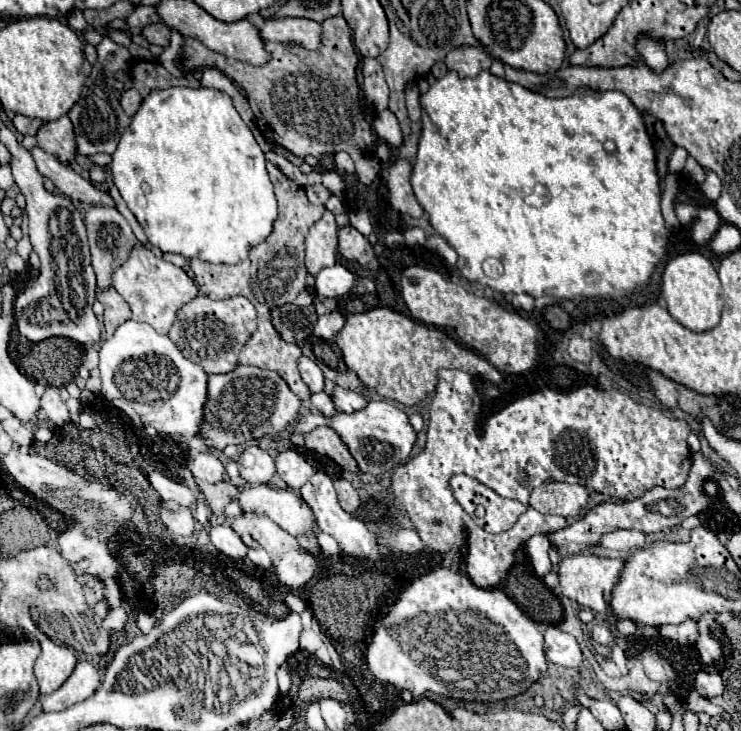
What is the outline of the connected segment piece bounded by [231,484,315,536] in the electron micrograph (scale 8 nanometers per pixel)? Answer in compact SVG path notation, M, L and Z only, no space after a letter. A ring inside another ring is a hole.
M255 484L243 488L237 496L231 498L243 510L243 514L251 512L257 516L267 516L275 524L279 524L289 534L309 534L311 524L315 522L309 506L291 490L271 488L267 484Z

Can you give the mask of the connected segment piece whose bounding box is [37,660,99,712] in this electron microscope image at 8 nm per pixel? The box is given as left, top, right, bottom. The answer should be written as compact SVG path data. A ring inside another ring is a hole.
M81 660L75 668L75 672L67 678L67 682L43 696L39 694L37 696L37 702L41 704L41 710L43 712L61 712L61 710L67 710L83 700L87 700L89 696L93 696L93 692L97 690L99 686L99 672L93 664L89 664L87 660Z

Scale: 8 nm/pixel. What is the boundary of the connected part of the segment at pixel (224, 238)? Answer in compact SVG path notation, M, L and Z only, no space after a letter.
M167 88L167 90L151 92L143 100L139 112L131 120L131 126L123 132L123 136L119 140L119 146L117 146L117 150L113 154L113 162L111 162L111 174L113 174L113 182L119 188L125 204L135 214L137 222L143 226L149 242L153 246L157 246L161 252L181 254L187 260L199 258L199 260L213 262L213 264L239 264L241 260L245 260L249 256L249 250L253 246L261 244L271 234L271 228L277 220L277 198L273 194L273 184L265 170L263 150L259 148L251 130L245 126L245 122L237 114L231 98L225 92L215 90L215 88Z

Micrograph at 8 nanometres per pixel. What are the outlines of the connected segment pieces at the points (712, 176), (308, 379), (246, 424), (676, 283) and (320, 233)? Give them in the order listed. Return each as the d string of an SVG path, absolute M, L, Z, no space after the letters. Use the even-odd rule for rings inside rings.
M707 170L707 180L705 180L705 184L703 184L701 190L703 190L705 196L707 196L709 200L713 200L713 202L719 198L719 194L721 194L721 180L717 178L715 172Z
M299 356L299 372L311 392L323 390L323 372L315 360L311 360L307 356Z
M237 366L233 372L209 376L207 404L203 406L203 432L199 438L209 450L221 452L225 446L241 446L249 440L275 436L299 420L301 400L295 396L287 382L271 370L255 366Z
M687 252L669 260L663 270L661 292L663 298L667 300L669 314L685 328L693 332L707 332L719 324L723 310L723 288L717 270L703 254Z
M325 210L321 220L311 226L305 248L305 266L311 276L317 276L321 268L337 262L337 224L333 212Z

